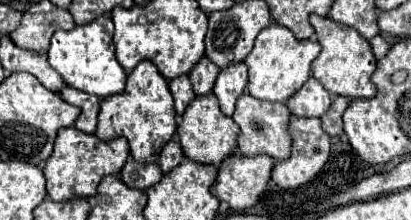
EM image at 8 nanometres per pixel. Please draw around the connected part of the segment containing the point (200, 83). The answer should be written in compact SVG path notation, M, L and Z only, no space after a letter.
M201 58L197 62L197 66L189 74L189 80L193 84L195 94L199 94L199 96L209 94L213 90L213 84L215 84L217 74L219 74L219 68L215 64L211 64L209 58Z

